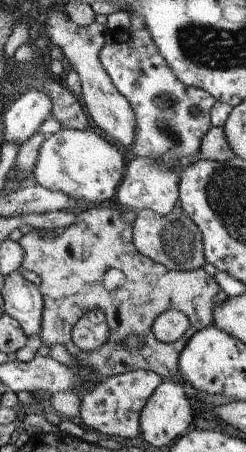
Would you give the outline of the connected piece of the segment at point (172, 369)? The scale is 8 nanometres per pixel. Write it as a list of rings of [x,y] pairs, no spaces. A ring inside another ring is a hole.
[[[97,205],[95,208],[76,211],[74,224],[63,228],[59,238],[52,238],[47,229],[36,229],[17,240],[24,252],[20,264],[22,270],[34,272],[40,279],[40,285],[37,286],[43,302],[40,342],[46,348],[62,344],[70,356],[76,356],[80,362],[90,364],[98,379],[138,369],[152,371],[157,374],[157,378],[177,379],[178,354],[195,332],[212,325],[214,306],[226,302],[228,297],[202,269],[168,270],[162,264],[142,256],[132,244],[132,225],[122,219],[121,210],[118,206],[111,208]],[[110,268],[120,270],[132,282],[142,284],[142,290],[136,290],[138,286],[130,284],[128,300],[108,300],[110,293],[102,287],[102,276]],[[94,309],[100,309],[104,315],[108,338],[100,348],[82,352],[72,344],[70,330],[80,316]],[[167,310],[181,312],[190,323],[188,330],[171,343],[156,340],[151,331],[154,319]],[[128,334],[136,334],[138,338],[142,338],[144,346],[134,352],[124,350],[122,344]]]

